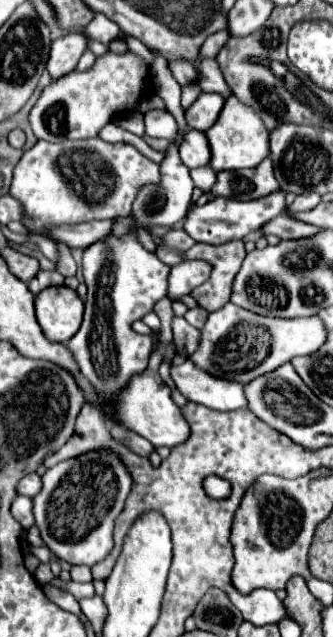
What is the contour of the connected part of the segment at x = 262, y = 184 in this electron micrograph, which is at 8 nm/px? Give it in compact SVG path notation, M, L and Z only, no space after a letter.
M270 155L254 169L238 169L238 171L220 171L216 173L218 181L212 187L214 197L228 197L228 199L260 199L274 191L280 191L280 183L272 171Z

